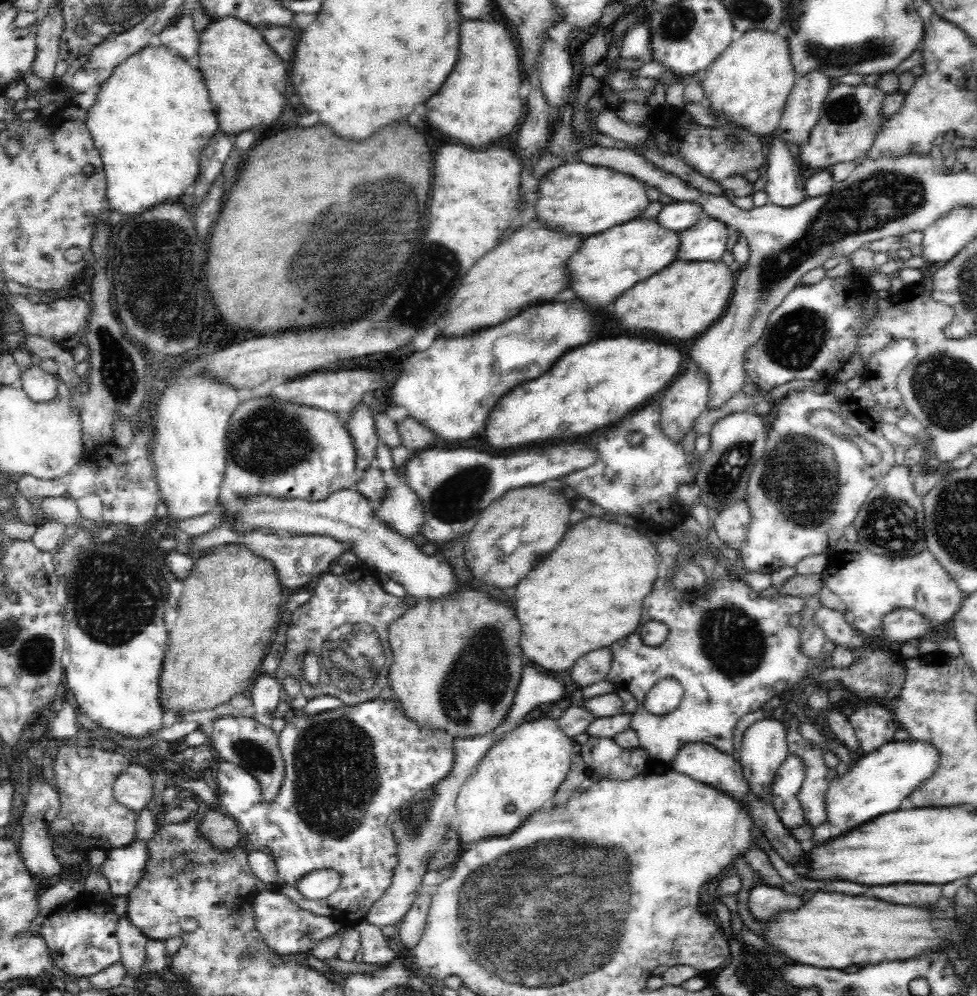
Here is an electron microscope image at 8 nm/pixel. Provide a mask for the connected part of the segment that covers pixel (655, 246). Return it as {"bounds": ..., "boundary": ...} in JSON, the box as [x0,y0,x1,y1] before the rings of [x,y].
{"bounds":[570,218,680,306],"boundary":[[[641,218],[613,226],[585,238],[578,254],[570,262],[576,296],[592,306],[606,306],[620,294],[636,286],[676,261],[680,250],[680,232],[662,227],[657,218]]]}

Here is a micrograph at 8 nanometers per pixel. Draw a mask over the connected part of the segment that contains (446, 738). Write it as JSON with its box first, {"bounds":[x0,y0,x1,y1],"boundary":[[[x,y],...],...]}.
{"bounds":[217,698,454,928],"boundary":[[[396,698],[391,700],[374,699],[356,706],[342,705],[336,710],[330,710],[330,712],[322,712],[322,714],[316,716],[300,716],[293,721],[287,721],[286,726],[279,734],[279,749],[284,761],[283,781],[279,791],[276,791],[275,797],[272,797],[271,801],[264,801],[260,782],[256,780],[256,777],[238,765],[221,760],[217,768],[219,803],[226,810],[225,814],[232,817],[236,823],[239,823],[240,831],[243,833],[244,846],[248,849],[259,850],[274,861],[278,875],[278,884],[276,884],[274,890],[286,895],[300,908],[316,914],[316,916],[322,916],[322,904],[320,902],[308,902],[296,890],[295,882],[301,876],[315,868],[332,868],[338,871],[341,878],[340,886],[338,886],[338,890],[335,890],[326,898],[326,906],[330,908],[330,917],[340,923],[342,928],[355,925],[365,918],[370,907],[383,896],[391,884],[391,870],[395,868],[396,864],[396,847],[395,836],[387,828],[388,817],[398,806],[408,802],[419,790],[430,788],[432,784],[439,781],[439,778],[451,769],[451,762],[454,761],[453,737],[442,729],[432,727],[432,725],[418,725],[416,722],[408,720],[408,717],[404,716],[404,709],[400,708],[400,701],[397,701]]]}

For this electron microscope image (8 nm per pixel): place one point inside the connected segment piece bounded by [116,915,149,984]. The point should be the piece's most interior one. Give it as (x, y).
(132, 942)

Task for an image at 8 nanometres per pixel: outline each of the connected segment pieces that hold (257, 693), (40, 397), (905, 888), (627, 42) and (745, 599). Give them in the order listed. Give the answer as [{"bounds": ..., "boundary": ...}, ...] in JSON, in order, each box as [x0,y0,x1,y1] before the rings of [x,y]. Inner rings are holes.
[{"bounds":[252,674,283,723],"boundary":[[[264,674],[256,679],[252,686],[253,714],[266,723],[274,719],[274,712],[283,699],[281,684],[278,683],[272,674]]]},{"bounds":[19,360,59,402],"boundary":[[[36,360],[29,369],[22,370],[19,383],[32,402],[52,402],[59,398],[58,384],[57,377],[41,371]]]},{"bounds":[869,884,941,906],"boundary":[[[890,884],[872,886],[869,895],[892,904],[916,904],[930,906],[940,898],[941,885],[936,884]]]},{"bounds":[620,22,654,64],"boundary":[[[645,22],[632,25],[620,39],[621,57],[624,60],[642,60],[643,64],[654,62],[652,53],[652,31]]]},{"bounds":[606,575,813,766],"boundary":[[[660,575],[652,594],[644,600],[642,624],[660,622],[668,628],[662,644],[650,646],[642,641],[642,634],[630,634],[612,646],[612,664],[606,680],[615,688],[630,692],[638,701],[631,728],[637,734],[639,747],[650,756],[652,764],[668,766],[680,747],[691,742],[705,742],[720,752],[733,752],[732,729],[744,714],[756,712],[766,702],[790,693],[800,685],[802,678],[811,668],[813,661],[802,652],[798,629],[790,624],[790,618],[802,610],[802,600],[792,596],[770,596],[758,598],[746,584],[732,580],[716,580],[716,592],[710,600],[702,600],[704,594],[682,594],[673,583]],[[667,678],[680,682],[683,698],[671,716],[654,716],[644,705],[648,692]]]}]

